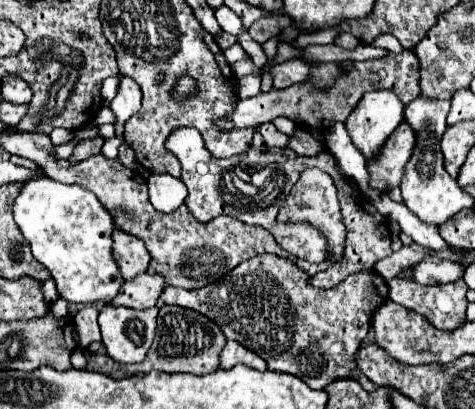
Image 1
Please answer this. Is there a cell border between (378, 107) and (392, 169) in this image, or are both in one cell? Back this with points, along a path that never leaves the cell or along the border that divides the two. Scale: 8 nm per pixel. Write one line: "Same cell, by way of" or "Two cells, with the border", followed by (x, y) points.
Two cells, with the border (368, 161), (373, 161), (377, 158), (378, 153), (382, 151), (383, 144), (386, 144), (395, 128), (398, 128), (399, 124), (404, 121)

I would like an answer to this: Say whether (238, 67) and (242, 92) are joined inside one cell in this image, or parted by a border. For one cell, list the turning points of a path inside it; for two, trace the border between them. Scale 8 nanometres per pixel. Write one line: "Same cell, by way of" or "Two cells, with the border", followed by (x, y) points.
Two cells, with the border (237, 80), (239, 78), (243, 78), (243, 76), (247, 76), (247, 74), (253, 74), (253, 72), (257, 72), (257, 74), (262, 74)

